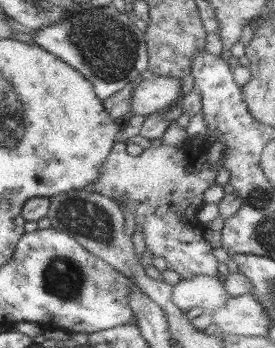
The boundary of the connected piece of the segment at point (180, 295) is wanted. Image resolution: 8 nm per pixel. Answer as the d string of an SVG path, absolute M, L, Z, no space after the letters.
M194 276L192 279L181 280L173 287L172 303L180 310L191 310L191 314L199 311L210 313L224 306L230 298L224 288L223 278Z

